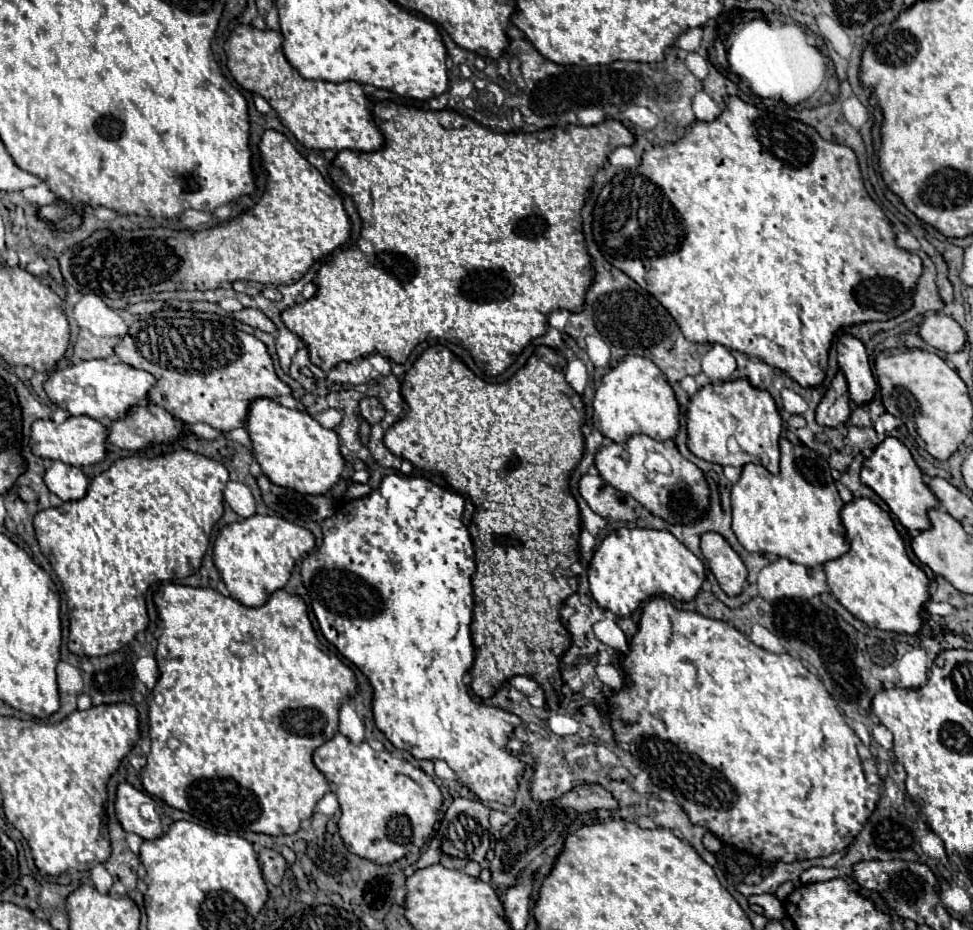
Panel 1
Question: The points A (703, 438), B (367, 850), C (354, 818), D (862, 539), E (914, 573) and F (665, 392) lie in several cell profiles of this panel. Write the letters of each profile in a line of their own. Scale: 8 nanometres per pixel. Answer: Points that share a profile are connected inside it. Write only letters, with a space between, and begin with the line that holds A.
A
B C
D E
F

